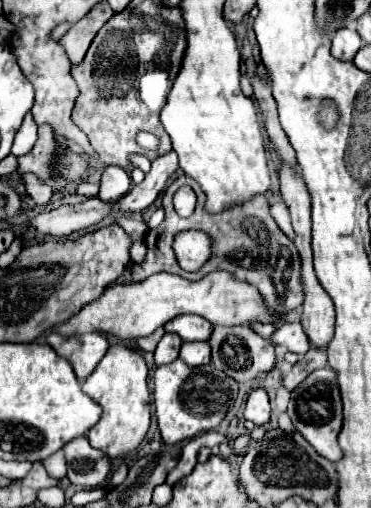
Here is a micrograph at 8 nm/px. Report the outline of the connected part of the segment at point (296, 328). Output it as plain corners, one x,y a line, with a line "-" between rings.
285,322
285,324
277,326
277,330
271,336
271,342
275,346
285,346
289,352
301,354
301,356
311,348
301,322

